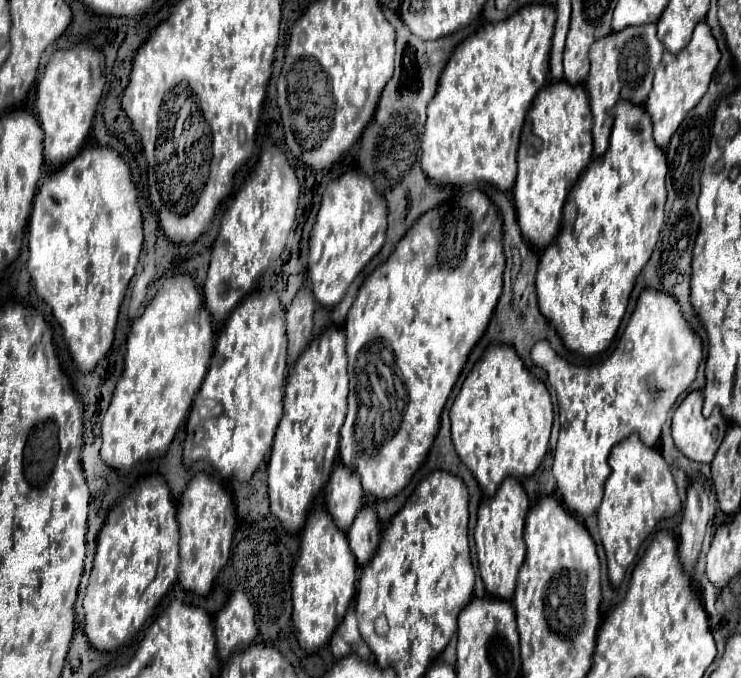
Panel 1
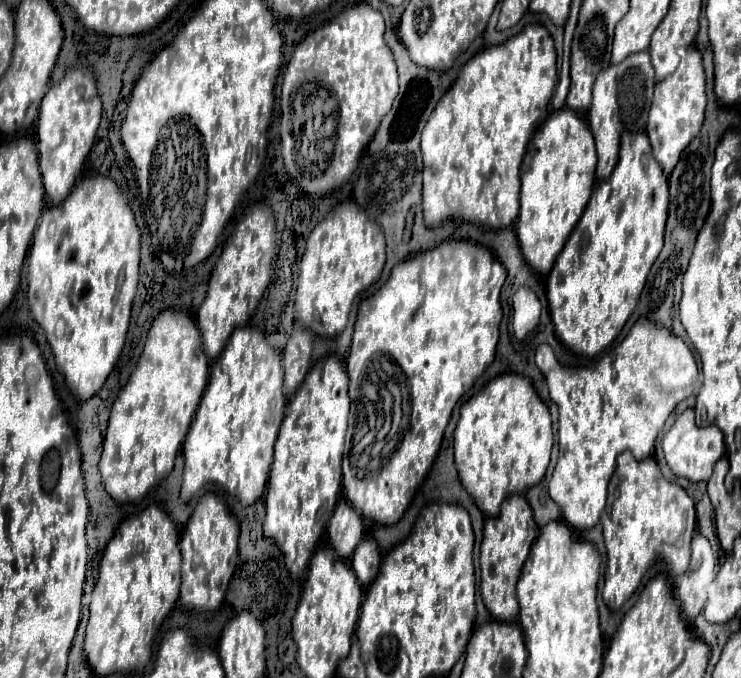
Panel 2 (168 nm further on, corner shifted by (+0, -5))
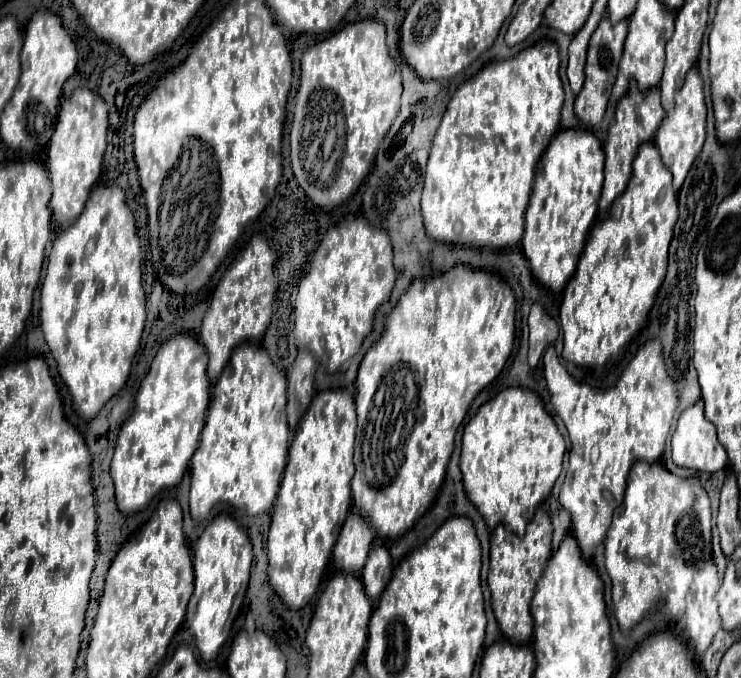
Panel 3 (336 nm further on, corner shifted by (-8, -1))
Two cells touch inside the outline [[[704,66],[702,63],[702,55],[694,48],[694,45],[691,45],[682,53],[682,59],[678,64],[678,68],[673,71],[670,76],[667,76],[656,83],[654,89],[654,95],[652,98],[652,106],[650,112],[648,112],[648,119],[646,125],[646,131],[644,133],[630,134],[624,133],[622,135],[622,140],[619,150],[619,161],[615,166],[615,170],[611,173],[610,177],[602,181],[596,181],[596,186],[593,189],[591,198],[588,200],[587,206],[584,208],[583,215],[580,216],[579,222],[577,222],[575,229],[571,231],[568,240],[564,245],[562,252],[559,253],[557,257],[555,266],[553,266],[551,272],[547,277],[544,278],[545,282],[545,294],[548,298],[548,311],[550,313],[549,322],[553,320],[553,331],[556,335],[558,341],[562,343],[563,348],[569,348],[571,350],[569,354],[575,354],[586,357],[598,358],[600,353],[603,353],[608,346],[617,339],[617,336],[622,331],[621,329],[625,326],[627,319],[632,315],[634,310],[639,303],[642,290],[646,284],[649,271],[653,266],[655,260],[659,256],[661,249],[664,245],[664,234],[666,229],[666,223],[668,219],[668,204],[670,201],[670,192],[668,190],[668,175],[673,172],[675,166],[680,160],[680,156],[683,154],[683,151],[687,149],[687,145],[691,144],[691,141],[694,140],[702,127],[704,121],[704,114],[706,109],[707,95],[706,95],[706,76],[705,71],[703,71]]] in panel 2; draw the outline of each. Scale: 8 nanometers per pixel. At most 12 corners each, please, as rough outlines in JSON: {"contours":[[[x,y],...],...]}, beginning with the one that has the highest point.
{"contours":[[[691,45],[656,83],[645,133],[666,175],[698,136],[707,102]],[[624,133],[544,278],[569,354],[598,358],[664,245],[668,175]]]}

